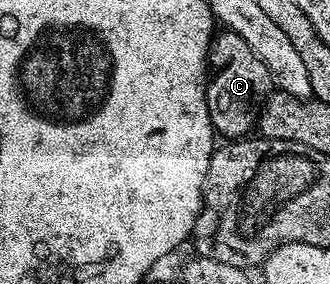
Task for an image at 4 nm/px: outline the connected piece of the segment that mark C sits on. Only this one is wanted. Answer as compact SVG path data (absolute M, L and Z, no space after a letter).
M229 29L216 33L211 44L209 62L213 73L207 83L207 96L210 99L211 122L215 125L216 135L227 140L248 137L256 129L263 103L273 93L271 70L241 36Z

